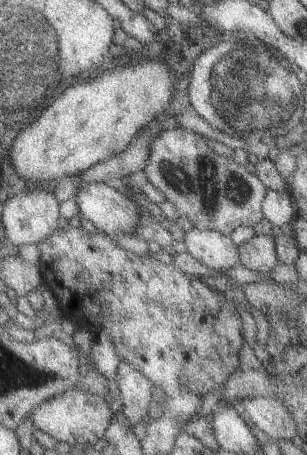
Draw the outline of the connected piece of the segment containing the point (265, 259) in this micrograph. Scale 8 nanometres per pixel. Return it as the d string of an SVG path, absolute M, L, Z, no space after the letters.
M254 234L236 247L238 263L261 275L267 275L277 265L274 239L268 235Z

